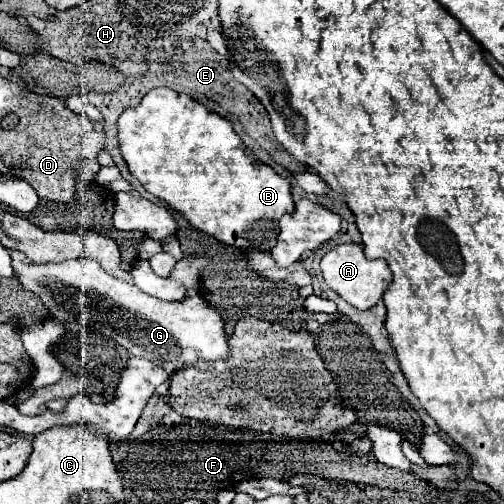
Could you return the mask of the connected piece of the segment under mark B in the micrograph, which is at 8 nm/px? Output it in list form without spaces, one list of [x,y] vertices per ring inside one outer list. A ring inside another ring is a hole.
[[[171,88],[151,90],[135,108],[129,108],[119,116],[117,140],[129,172],[141,182],[141,186],[155,198],[167,202],[173,210],[181,212],[193,228],[215,236],[221,244],[241,250],[269,252],[277,242],[279,218],[295,210],[289,180],[259,162],[253,154],[247,154],[245,144],[235,134],[231,122],[211,112],[189,94]]]

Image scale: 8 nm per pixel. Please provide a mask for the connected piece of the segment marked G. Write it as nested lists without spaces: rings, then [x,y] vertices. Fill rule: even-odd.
[[[9,250],[13,258],[15,278],[23,290],[41,300],[57,320],[67,322],[71,332],[91,332],[91,340],[97,336],[111,338],[119,344],[119,350],[127,356],[143,356],[159,362],[169,374],[183,364],[195,364],[199,360],[223,360],[229,356],[227,336],[223,322],[215,308],[211,308],[199,294],[183,302],[165,302],[135,288],[135,284],[109,276],[95,260],[79,258],[59,264],[33,264],[23,252]]]

